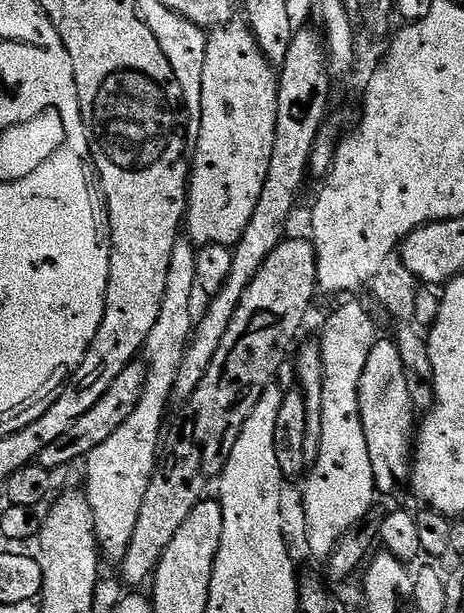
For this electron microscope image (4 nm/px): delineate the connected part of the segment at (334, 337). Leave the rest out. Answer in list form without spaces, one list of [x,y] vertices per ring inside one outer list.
[[[345,302],[324,323],[329,329],[329,338],[320,335],[322,360],[325,363],[325,379],[319,407],[322,416],[322,444],[319,445],[317,462],[312,463],[309,479],[303,487],[305,504],[305,522],[307,540],[310,548],[324,556],[332,554],[337,542],[345,533],[361,521],[369,510],[374,509],[373,497],[378,497],[377,479],[373,477],[373,461],[367,444],[365,428],[361,423],[361,392],[360,384],[363,370],[367,368],[367,358],[371,356],[373,343],[379,337],[377,326],[361,302]]]

